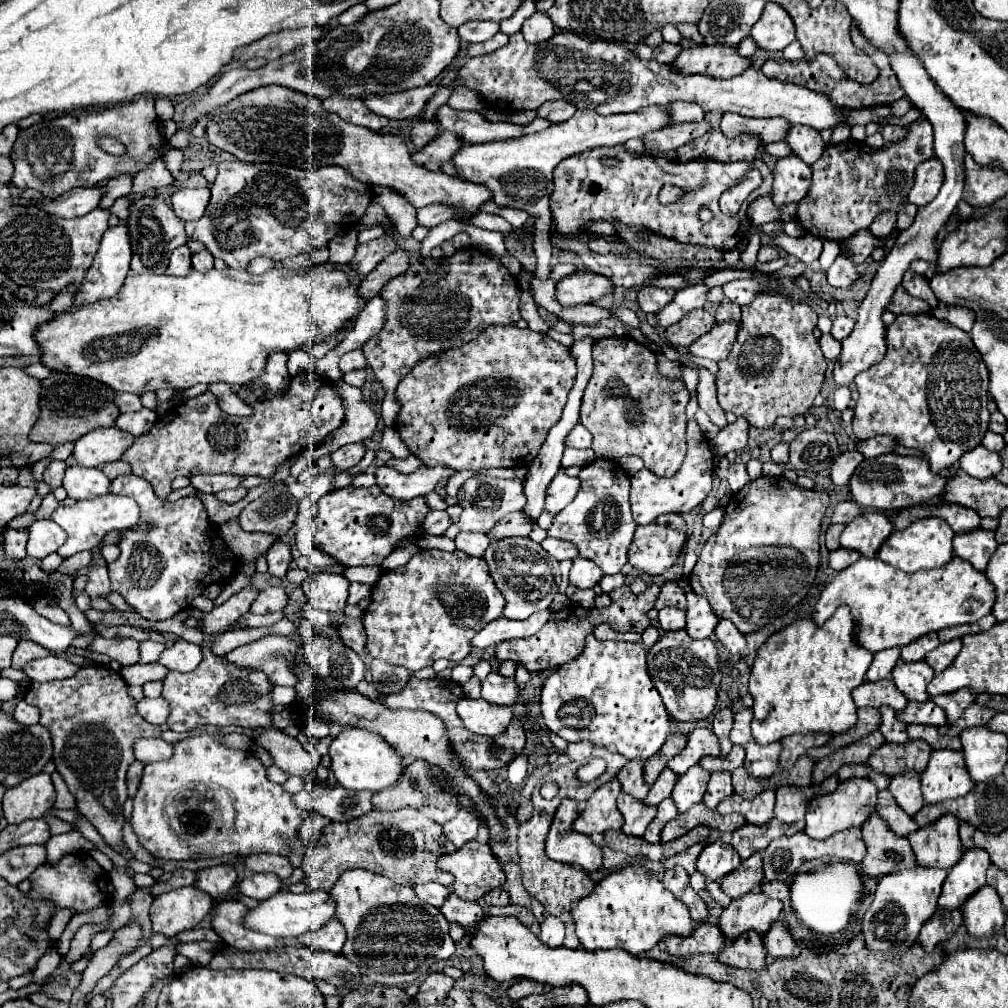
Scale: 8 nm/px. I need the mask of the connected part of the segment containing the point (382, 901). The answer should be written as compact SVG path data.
M352 869L338 877L330 897L336 901L334 919L346 929L342 955L356 963L362 975L380 985L394 987L416 983L434 963L448 961L456 951L440 909L422 903L412 887L396 885L366 869Z

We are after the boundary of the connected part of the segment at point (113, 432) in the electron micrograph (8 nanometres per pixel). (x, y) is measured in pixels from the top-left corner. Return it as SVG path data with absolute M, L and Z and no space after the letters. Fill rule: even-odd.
M116 427L94 429L76 441L74 455L82 467L102 469L106 463L118 461L132 443L134 443L134 435L120 431Z

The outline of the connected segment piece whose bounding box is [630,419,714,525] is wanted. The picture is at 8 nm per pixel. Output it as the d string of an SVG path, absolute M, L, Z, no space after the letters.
M688 419L688 453L686 459L672 477L656 477L652 471L642 469L632 477L632 491L630 491L630 503L632 503L632 515L638 525L648 525L658 515L664 513L688 513L696 505L700 505L710 489L712 489L712 473L714 473L714 455L712 449L700 431L696 419Z

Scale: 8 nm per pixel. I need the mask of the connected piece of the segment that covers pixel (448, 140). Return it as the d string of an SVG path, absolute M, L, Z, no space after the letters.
M444 131L440 137L436 137L432 143L428 143L424 149L420 149L416 155L412 155L412 159L418 163L418 165L424 165L428 161L438 161L438 163L444 163L444 161L450 161L458 149L462 147L464 143L460 141L460 137L456 137L456 133L452 131Z

